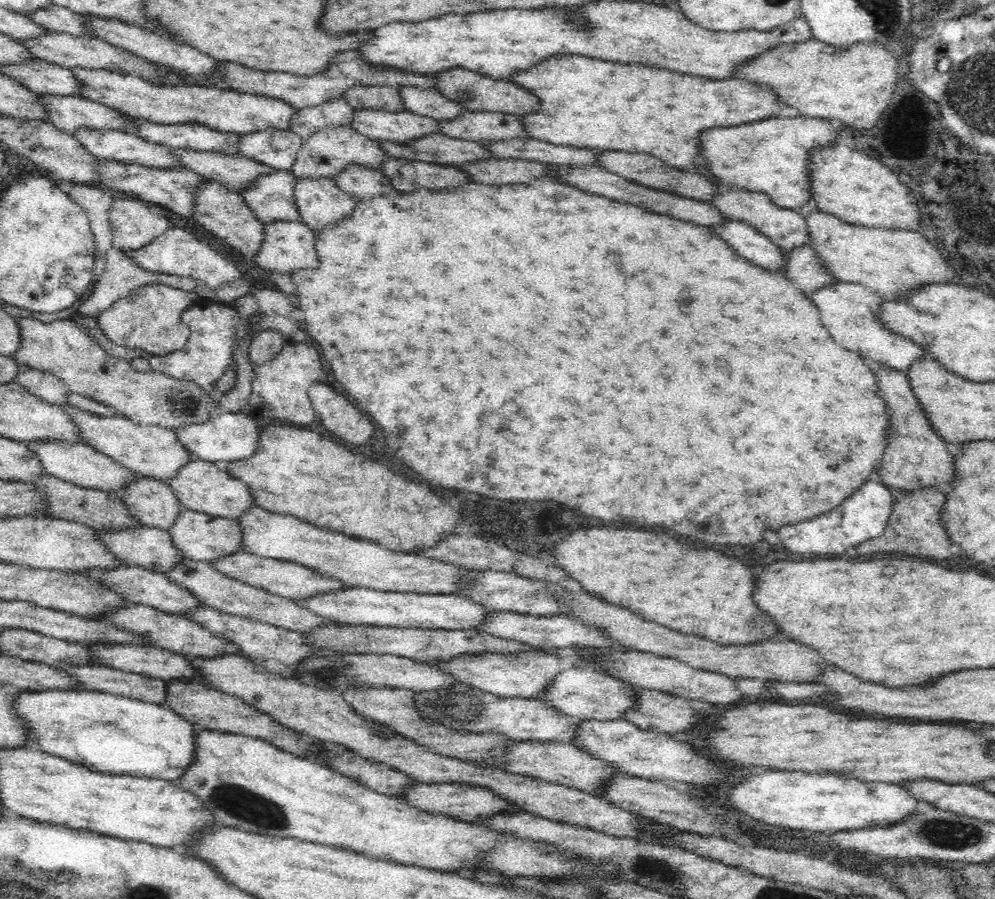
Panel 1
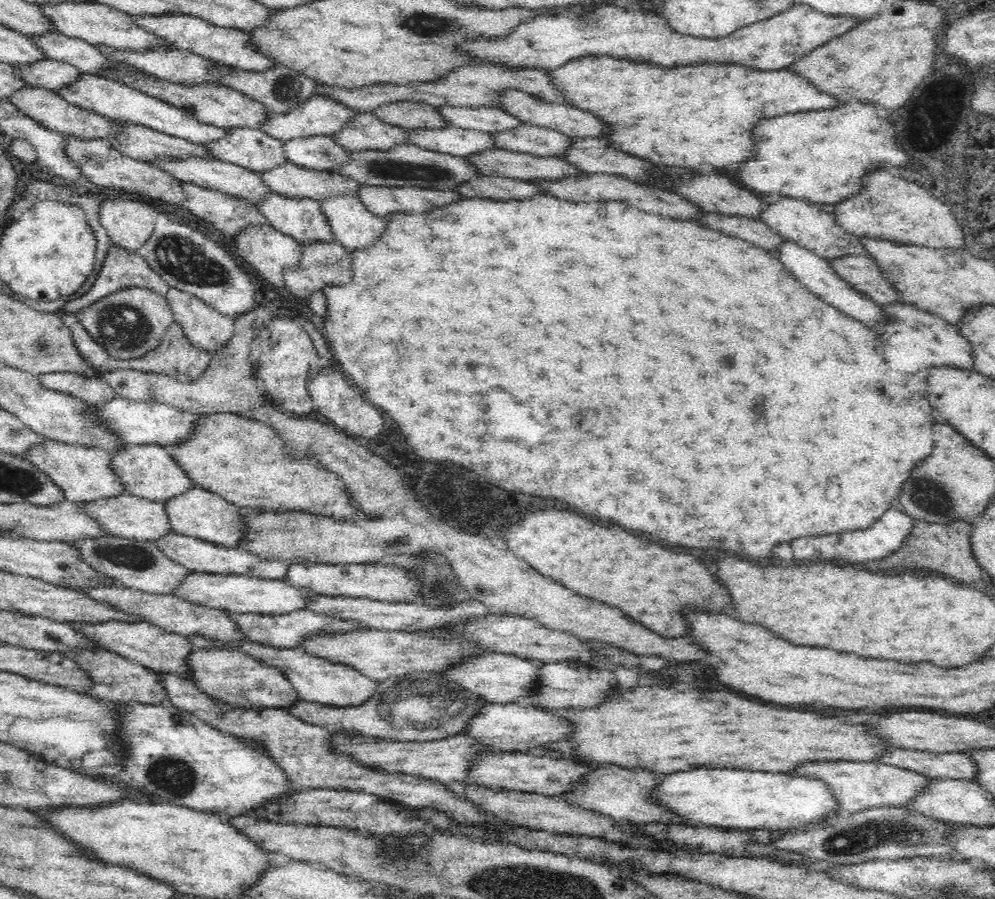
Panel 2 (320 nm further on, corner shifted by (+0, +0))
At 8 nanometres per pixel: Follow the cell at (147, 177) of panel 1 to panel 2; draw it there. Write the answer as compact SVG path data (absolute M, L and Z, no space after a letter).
M181 181L183 201L179 205L195 216L214 225L222 234L234 238L248 225L262 225L267 220L261 216L257 204L230 193L208 190L191 182Z

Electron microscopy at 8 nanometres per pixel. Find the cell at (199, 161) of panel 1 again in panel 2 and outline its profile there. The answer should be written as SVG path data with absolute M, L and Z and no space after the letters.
M288 162L260 172L261 184L266 189L298 198L319 201L329 196L354 193L360 184L334 171L310 170Z

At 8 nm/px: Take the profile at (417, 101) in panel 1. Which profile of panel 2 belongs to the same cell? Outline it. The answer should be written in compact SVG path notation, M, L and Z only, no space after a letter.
M439 106L436 110L446 125L468 130L481 130L490 134L521 124L520 120L506 114L496 106Z

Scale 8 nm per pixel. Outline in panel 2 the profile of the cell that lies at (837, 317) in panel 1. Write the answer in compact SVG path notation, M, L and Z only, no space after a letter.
M886 303L882 306L882 319L868 327L874 334L871 342L873 348L879 350L888 360L888 366L898 372L914 375L937 366L971 369L971 348L957 332L955 325L928 311L917 309L914 305Z

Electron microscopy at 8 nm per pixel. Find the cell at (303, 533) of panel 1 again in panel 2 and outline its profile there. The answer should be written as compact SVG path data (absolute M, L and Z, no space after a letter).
M202 487L192 488L186 494L168 500L165 506L172 520L172 530L178 534L201 538L222 547L238 549L248 534L243 510L226 501L219 494Z

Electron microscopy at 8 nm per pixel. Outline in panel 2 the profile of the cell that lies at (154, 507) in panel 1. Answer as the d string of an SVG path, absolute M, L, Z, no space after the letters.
M49 440L46 445L33 449L26 459L32 461L32 465L44 473L48 473L54 479L54 483L62 487L68 501L90 505L91 502L101 499L110 500L110 498L118 498L122 494L127 494L126 485L112 469L112 453L104 449Z

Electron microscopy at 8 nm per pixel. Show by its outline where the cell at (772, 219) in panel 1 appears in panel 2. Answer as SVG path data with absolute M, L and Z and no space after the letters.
M774 197L762 208L759 219L768 225L768 228L777 232L784 240L792 241L828 260L847 254L865 254L859 237L844 232L836 224L833 213L823 211L820 205L806 199Z

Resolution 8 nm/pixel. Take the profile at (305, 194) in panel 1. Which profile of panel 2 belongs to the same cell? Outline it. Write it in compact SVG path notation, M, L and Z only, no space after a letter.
M354 193L329 196L319 203L333 238L349 251L371 245L385 231L386 218L372 214Z

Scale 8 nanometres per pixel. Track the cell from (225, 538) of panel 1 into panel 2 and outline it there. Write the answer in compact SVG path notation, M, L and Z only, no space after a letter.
M122 494L110 500L98 500L90 505L82 504L93 518L101 520L104 529L112 536L132 538L139 541L156 541L172 534L172 520L164 503L140 498L132 494Z

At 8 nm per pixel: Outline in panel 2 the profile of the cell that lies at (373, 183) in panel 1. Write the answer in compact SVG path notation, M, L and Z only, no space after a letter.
M360 185L357 195L362 204L379 217L387 217L398 211L423 213L434 210L436 206L446 206L448 202L462 199L457 191L432 190L417 186L376 186Z

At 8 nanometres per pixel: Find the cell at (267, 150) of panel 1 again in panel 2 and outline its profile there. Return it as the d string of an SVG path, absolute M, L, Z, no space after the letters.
M331 135L309 136L281 142L286 162L310 170L335 171L345 163L348 150L333 142Z

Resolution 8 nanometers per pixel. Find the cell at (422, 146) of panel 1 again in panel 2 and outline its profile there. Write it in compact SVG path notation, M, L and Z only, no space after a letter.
M488 147L474 154L464 155L464 160L471 164L478 175L498 176L524 180L556 180L565 176L582 175L560 156L540 156L517 153L500 147Z

